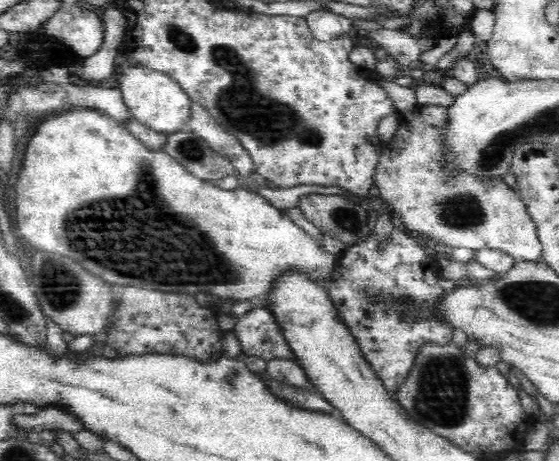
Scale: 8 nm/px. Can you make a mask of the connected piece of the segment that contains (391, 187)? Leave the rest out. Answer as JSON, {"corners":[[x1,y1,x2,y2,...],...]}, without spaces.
{"corners":[[417,104,413,109,398,111,398,118,399,125,392,139,380,143,372,189,384,201,383,210,389,209,390,217,400,229,416,235,426,235,452,247,502,252,518,262,536,261,540,258,536,228,518,191,508,187,502,177,482,178,482,175,472,174,461,165,460,154,450,146,453,121,450,109,440,105]]}

